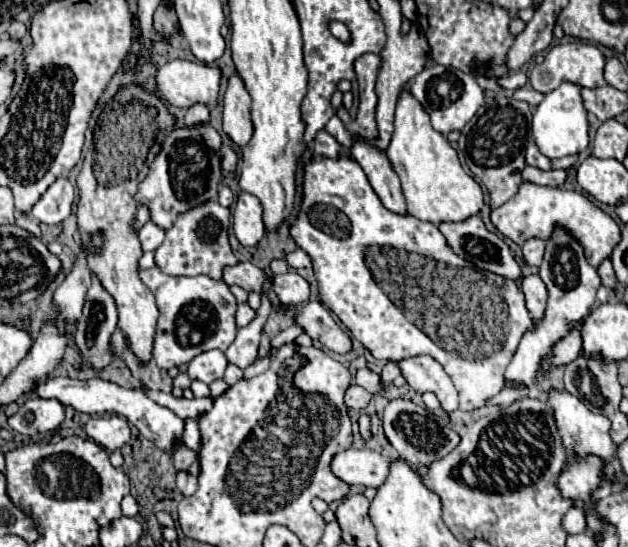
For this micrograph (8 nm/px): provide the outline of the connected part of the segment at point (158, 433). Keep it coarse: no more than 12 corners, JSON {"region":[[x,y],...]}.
{"region":[[51,377],[29,391],[79,413],[119,413],[163,451],[183,419],[143,391],[105,379]]}

